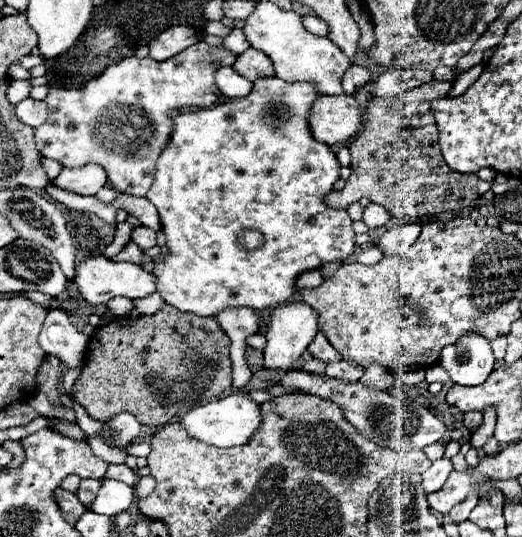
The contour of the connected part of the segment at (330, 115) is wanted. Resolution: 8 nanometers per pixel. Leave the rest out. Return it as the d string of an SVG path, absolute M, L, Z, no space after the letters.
M319 96L311 108L309 124L315 140L333 146L347 142L359 132L361 106L355 96Z

